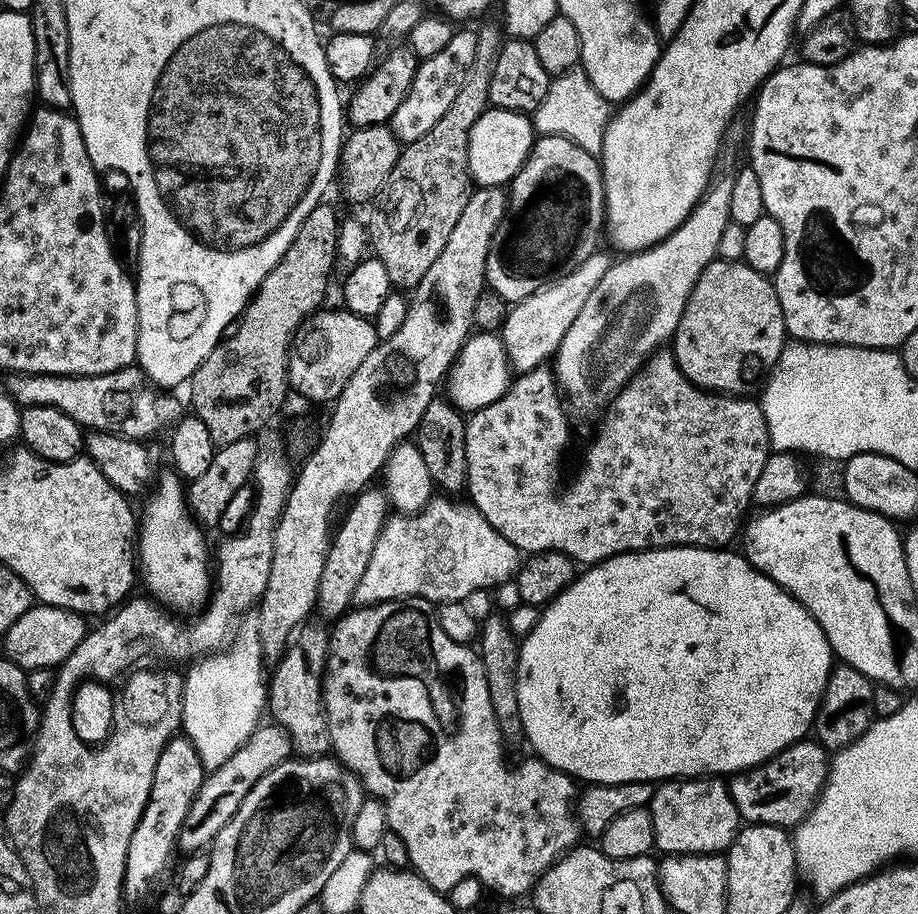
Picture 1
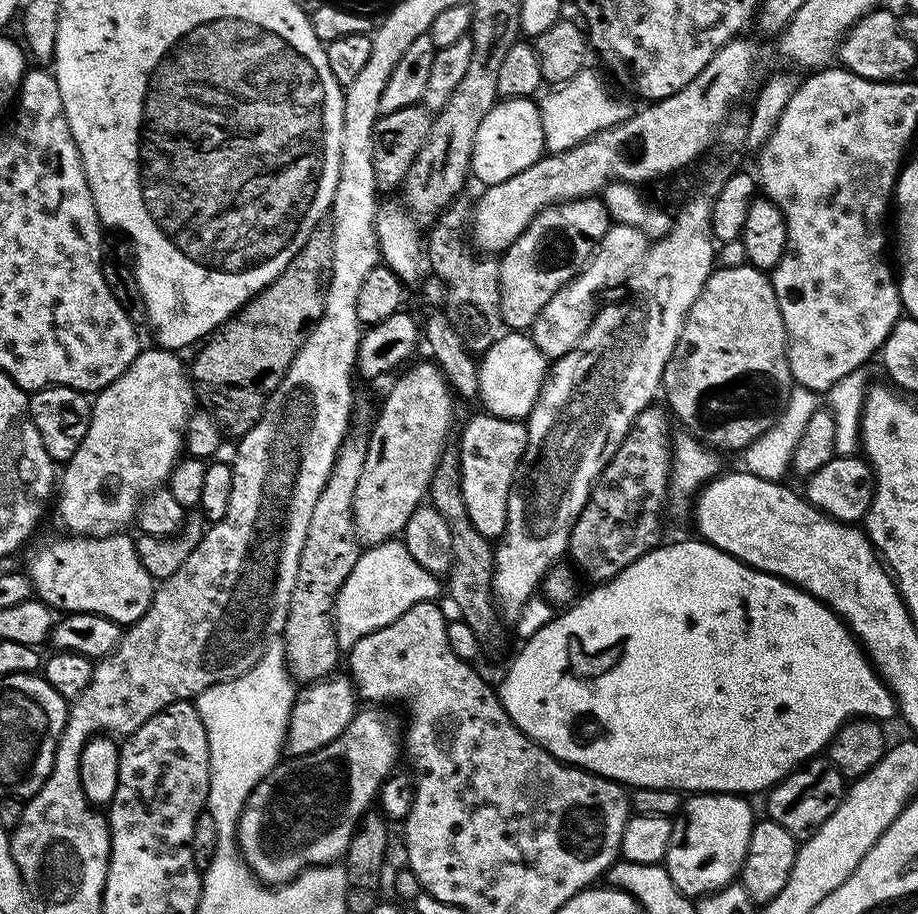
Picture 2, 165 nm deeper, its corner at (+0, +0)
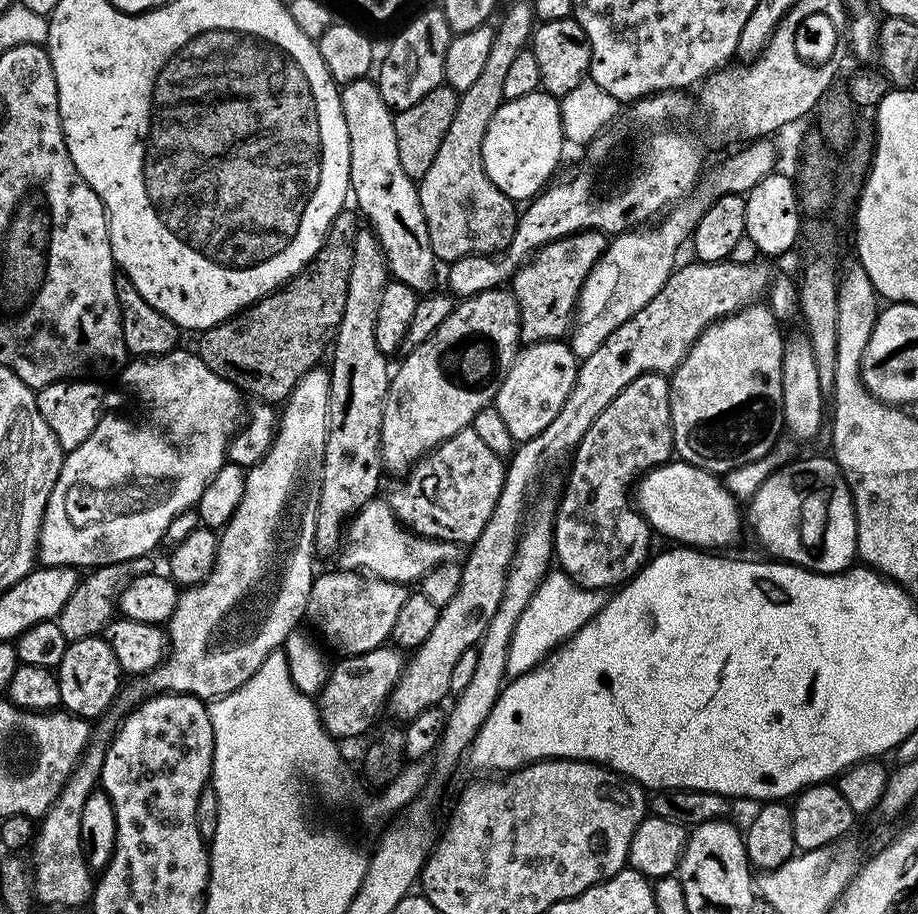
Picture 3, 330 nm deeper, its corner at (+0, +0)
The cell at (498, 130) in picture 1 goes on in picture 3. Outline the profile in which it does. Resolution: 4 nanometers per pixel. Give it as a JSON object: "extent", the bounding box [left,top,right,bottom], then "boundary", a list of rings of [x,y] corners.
{"extent":[482,90,566,202],"boundary":[[[541,90],[526,94],[526,98],[505,100],[494,118],[490,118],[490,130],[486,130],[486,138],[482,142],[482,162],[490,182],[494,182],[494,186],[498,186],[502,194],[506,194],[513,202],[528,202],[539,196],[549,181],[557,175],[556,167],[560,164],[560,155],[564,148],[566,149],[566,141],[560,117],[560,101]]]}

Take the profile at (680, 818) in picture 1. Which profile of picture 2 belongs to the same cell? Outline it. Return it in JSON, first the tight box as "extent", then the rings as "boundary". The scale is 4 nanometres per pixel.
{"extent":[662,792,754,896],"boundary":[[[697,792],[681,803],[672,820],[670,846],[662,863],[682,895],[706,896],[739,877],[754,823],[752,808],[744,800],[743,795],[731,792]]]}

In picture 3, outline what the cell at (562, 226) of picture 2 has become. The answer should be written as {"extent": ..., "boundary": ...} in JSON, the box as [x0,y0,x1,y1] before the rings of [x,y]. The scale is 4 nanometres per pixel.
{"extent":[510,232,609,345],"boundary":[[[575,232],[566,238],[558,238],[542,246],[531,256],[527,264],[520,265],[510,281],[510,290],[520,304],[520,338],[525,345],[537,344],[543,340],[564,340],[574,324],[576,302],[592,267],[608,249],[609,237],[602,232]]]}

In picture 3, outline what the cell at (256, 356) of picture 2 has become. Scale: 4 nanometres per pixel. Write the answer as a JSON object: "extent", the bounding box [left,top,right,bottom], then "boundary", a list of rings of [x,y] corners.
{"extent":[198,210,358,406],"boundary":[[[345,210],[339,212],[328,233],[324,235],[322,246],[318,254],[309,264],[293,276],[287,284],[281,284],[274,292],[269,292],[261,300],[237,312],[228,320],[223,320],[213,328],[205,328],[199,333],[200,348],[198,354],[214,374],[226,378],[241,393],[248,392],[260,402],[267,402],[273,406],[287,401],[288,395],[294,386],[311,368],[317,367],[320,360],[325,359],[330,345],[336,339],[338,322],[342,322],[342,310],[346,310],[346,286],[350,282],[350,266],[354,263],[354,238],[358,231],[358,216],[355,211]]]}

